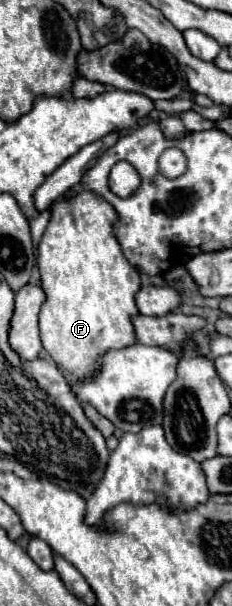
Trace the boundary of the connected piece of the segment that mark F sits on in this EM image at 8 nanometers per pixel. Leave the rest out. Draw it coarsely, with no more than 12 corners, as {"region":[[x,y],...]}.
{"region":[[94,191],[52,203],[46,353],[88,375],[136,341],[140,275]]}

